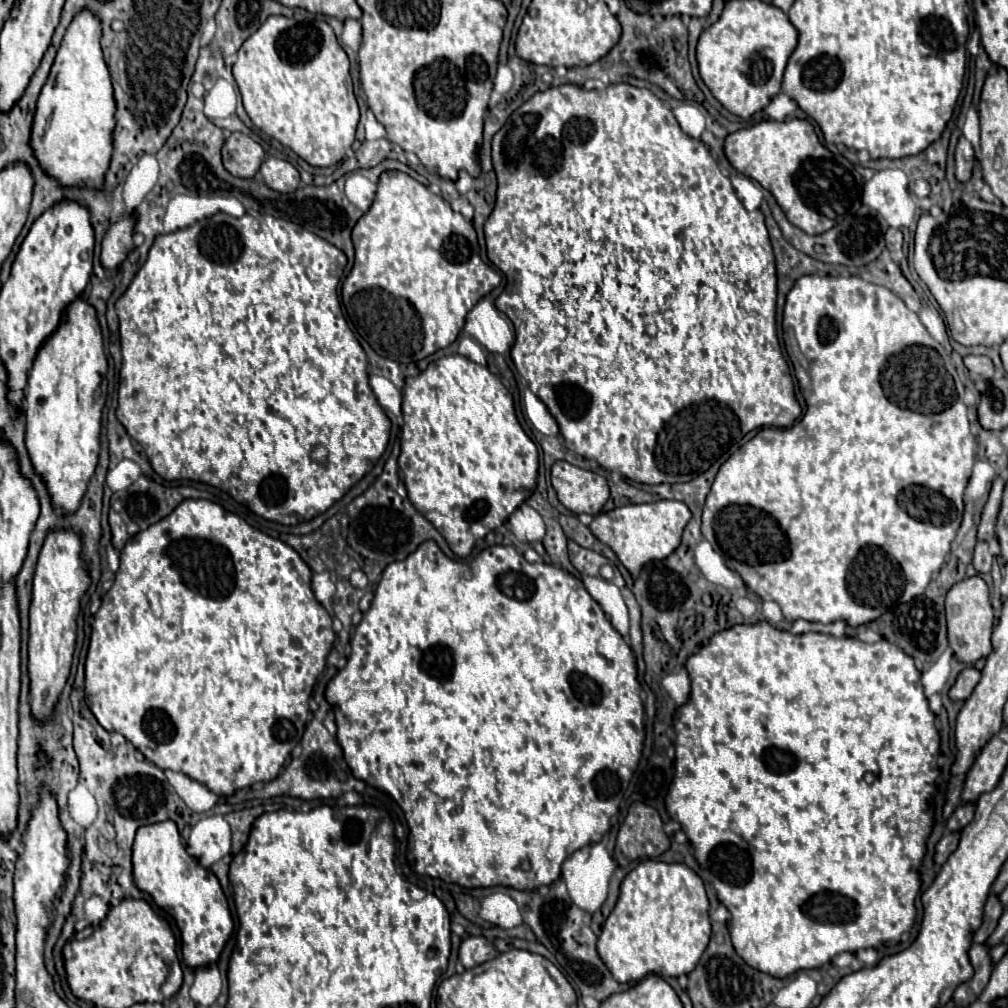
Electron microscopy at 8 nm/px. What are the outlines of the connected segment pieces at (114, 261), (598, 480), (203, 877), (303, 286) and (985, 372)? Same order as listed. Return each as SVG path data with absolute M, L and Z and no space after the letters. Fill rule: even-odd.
M126 216L122 222L110 226L110 230L102 240L102 254L100 254L104 270L116 270L118 264L126 260L128 252L134 248L132 230L134 230L134 216Z
M564 460L554 462L550 470L550 482L558 494L558 500L574 514L586 512L596 516L610 498L604 476L582 470Z
M172 820L138 828L132 848L132 872L134 884L138 884L142 892L150 894L160 910L174 918L180 930L180 948L184 962L190 968L216 962L234 930L228 902L218 884L218 878L210 870L202 868L186 852L178 828Z
M218 212L206 220L208 224L196 222L190 228L156 236L144 266L136 272L128 290L116 300L122 344L116 418L122 422L128 436L142 446L154 472L164 480L194 480L210 484L228 492L236 502L246 504L254 514L266 520L288 526L298 524L326 512L338 498L348 492L348 488L352 488L354 482L370 472L386 450L390 434L390 420L378 406L376 396L368 386L366 354L350 332L338 302L336 286L344 272L346 256L342 250L334 248L320 236L314 236L306 228L268 214L244 214L242 218L234 218ZM316 446L324 446L328 450L326 464L312 460L310 454Z
M966 356L964 366L970 372L970 378L976 380L990 380L994 374L994 364L988 356Z

